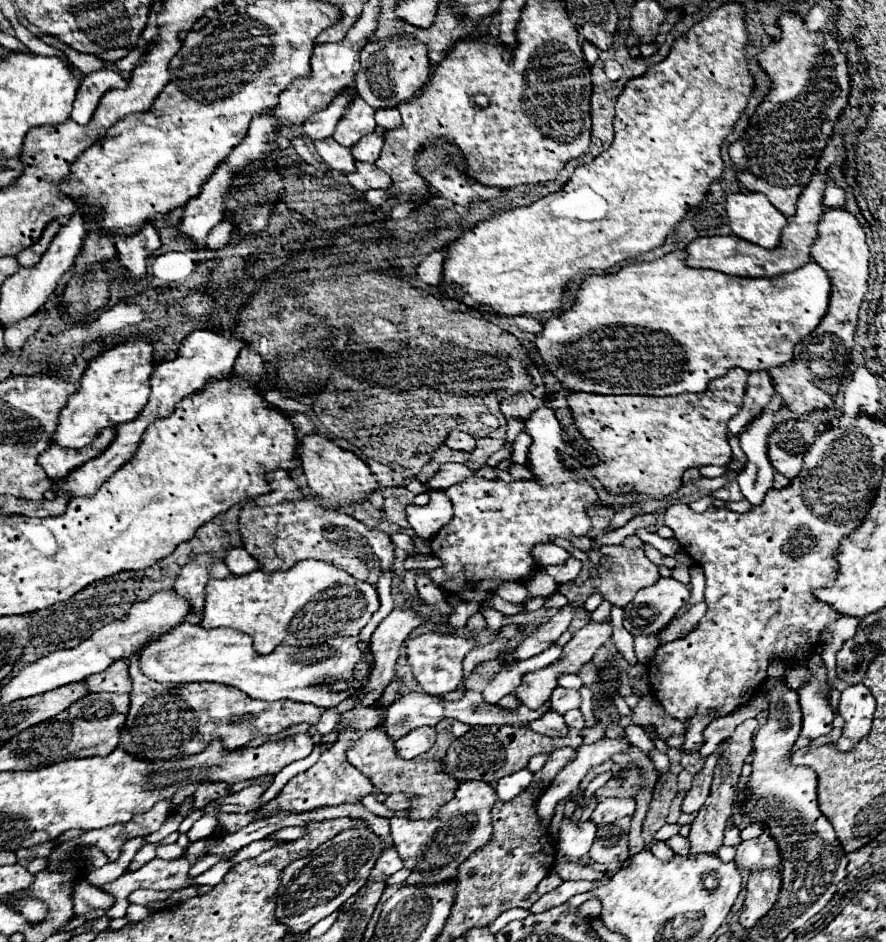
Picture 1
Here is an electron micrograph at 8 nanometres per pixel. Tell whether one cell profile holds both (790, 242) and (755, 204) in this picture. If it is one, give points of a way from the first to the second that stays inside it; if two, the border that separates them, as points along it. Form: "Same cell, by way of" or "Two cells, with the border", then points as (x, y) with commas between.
Two cells, with the border (732, 234), (745, 241), (749, 241), (749, 243), (759, 245), (759, 247), (772, 249), (779, 245), (783, 227), (787, 224), (788, 218)

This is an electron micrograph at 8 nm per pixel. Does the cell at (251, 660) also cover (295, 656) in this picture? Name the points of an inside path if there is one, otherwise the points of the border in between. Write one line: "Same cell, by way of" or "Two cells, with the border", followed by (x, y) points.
Same cell, by way of (271, 664)

